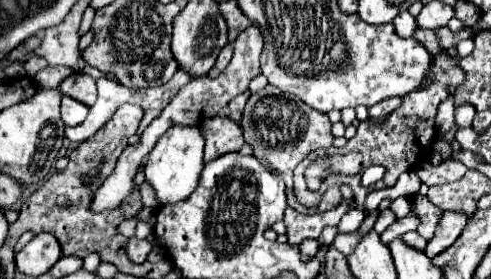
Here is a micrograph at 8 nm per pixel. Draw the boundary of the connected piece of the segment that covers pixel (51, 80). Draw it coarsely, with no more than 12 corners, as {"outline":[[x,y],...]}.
{"outline":[[45,67],[33,79],[39,87],[57,87],[71,67]]}

